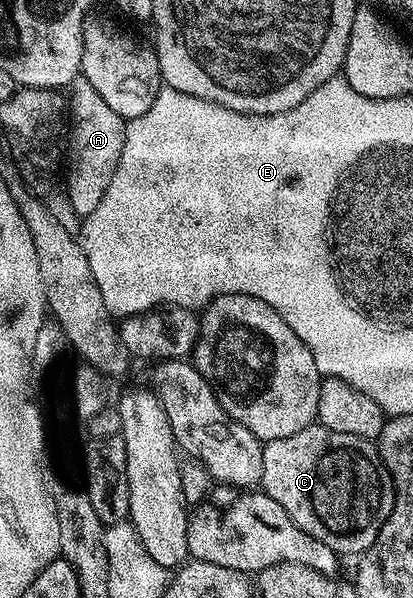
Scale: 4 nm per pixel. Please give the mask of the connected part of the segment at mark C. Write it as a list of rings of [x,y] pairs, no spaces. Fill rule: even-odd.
[[[320,422],[307,425],[299,430],[299,434],[291,434],[291,438],[275,438],[264,445],[260,487],[287,510],[287,514],[303,531],[342,557],[356,557],[373,545],[397,497],[393,493],[391,474],[385,469],[374,441],[364,440],[355,434],[332,432]]]

